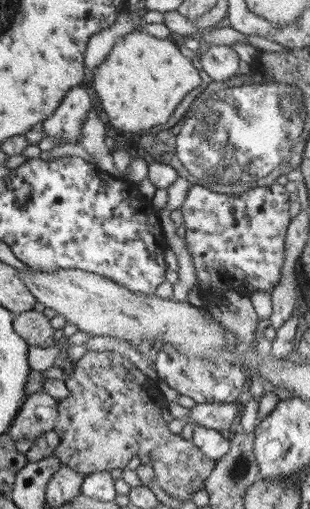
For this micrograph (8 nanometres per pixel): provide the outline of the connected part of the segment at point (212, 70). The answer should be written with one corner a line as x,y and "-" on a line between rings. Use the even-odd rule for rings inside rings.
212,43
200,57
202,71
215,82
226,83
237,74
238,56
230,43

